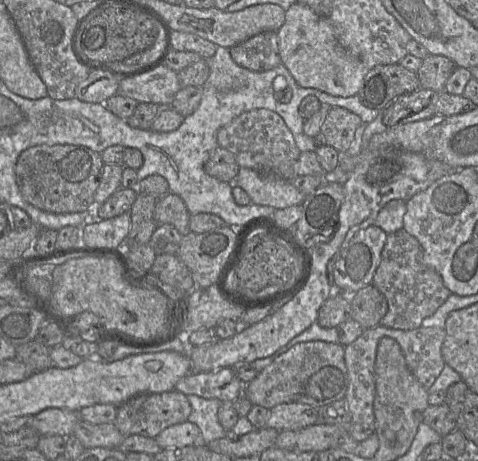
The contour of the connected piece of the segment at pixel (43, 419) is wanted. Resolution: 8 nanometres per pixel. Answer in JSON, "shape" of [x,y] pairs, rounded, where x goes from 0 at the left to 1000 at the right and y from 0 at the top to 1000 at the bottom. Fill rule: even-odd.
{"shape":[[[98,885],[61,905],[54,920],[92,944],[149,944],[157,922],[167,913],[167,894],[126,885]]]}

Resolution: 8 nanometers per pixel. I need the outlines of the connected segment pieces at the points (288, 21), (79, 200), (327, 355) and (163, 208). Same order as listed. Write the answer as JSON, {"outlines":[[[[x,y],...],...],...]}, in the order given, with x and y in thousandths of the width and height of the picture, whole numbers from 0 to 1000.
{"outlines":[[[[619,4],[596,26],[594,52],[579,67],[582,106],[590,139],[634,191],[659,191],[705,210],[745,208],[772,150],[709,93],[688,46],[663,33],[646,13]]],[[[146,312],[75,315],[48,325],[31,356],[33,397],[50,432],[105,462],[192,458],[218,351],[209,332]]],[[[669,738],[628,742],[577,774],[513,835],[508,859],[527,879],[569,887],[592,874],[632,874],[659,885],[720,866],[728,844],[722,753]]],[[[358,416],[333,430],[322,451],[322,477],[328,490],[358,486],[381,510],[397,503],[397,469],[400,464],[381,430]]]]}

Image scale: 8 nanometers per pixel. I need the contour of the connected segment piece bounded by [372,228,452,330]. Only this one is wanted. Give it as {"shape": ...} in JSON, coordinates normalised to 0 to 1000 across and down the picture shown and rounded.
{"shape":[[[843,495],[810,508],[778,616],[803,640],[812,659],[795,705],[831,716],[866,716],[883,707],[883,696],[906,683],[946,638],[921,594],[887,570],[874,521]]]}

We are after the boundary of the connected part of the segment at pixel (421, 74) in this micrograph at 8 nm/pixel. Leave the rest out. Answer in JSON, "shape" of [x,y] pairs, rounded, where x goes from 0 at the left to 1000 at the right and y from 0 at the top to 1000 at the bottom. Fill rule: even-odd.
{"shape":[[[897,117],[883,130],[883,139],[872,154],[879,191],[908,200],[929,197],[931,182],[954,141],[941,128],[925,119]]]}

